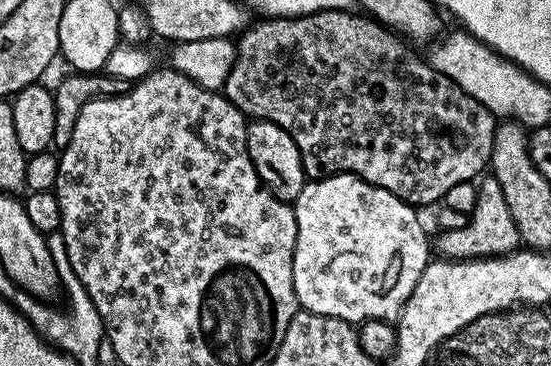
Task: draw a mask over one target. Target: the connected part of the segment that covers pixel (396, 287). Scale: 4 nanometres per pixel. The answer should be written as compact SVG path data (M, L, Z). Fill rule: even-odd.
M347 174L327 175L324 179L306 182L292 209L297 222L293 284L298 304L311 313L339 317L354 325L369 319L396 320L423 269L431 262L431 239L425 236L425 227L417 216L420 214L395 197L395 193L371 185L358 175Z

